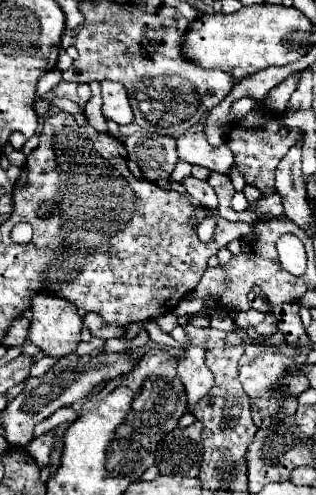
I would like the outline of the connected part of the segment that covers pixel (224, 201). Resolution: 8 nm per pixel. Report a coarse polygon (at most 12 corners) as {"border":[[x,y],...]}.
{"border":[[211,173],[207,181],[219,199],[217,213],[227,221],[257,221],[253,210],[231,209],[235,195],[227,175]]}

